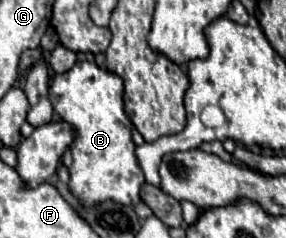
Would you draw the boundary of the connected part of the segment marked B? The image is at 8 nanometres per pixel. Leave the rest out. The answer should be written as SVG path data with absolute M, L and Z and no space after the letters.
M76 62L68 72L56 74L50 86L54 112L74 128L70 192L84 204L94 206L104 200L114 200L124 206L138 204L138 192L144 182L142 170L134 156L132 122L124 112L124 84L114 72L96 66L96 62Z

